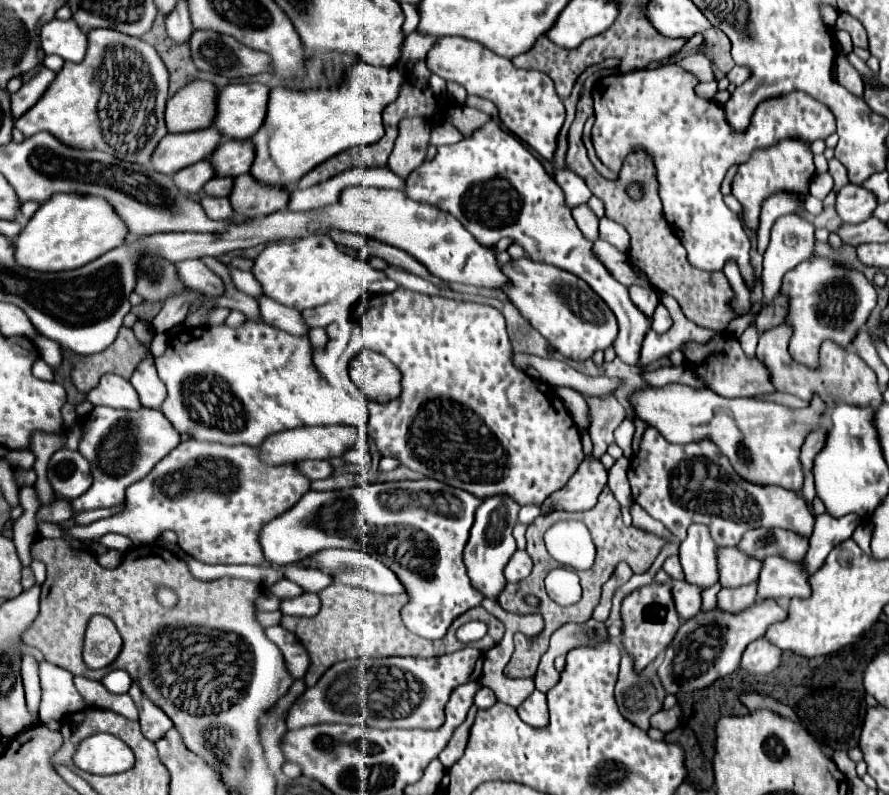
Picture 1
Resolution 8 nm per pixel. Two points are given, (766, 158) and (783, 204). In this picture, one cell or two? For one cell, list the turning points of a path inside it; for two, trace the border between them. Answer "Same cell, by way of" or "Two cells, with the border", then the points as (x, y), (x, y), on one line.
Two cells, with the border (756, 232), (760, 227), (762, 206), (768, 198), (776, 194), (788, 193), (796, 196), (802, 203)

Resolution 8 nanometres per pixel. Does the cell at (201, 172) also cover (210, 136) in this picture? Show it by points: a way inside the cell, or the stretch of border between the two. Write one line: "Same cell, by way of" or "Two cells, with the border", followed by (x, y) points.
Two cells, with the border (172, 175), (177, 173), (177, 171), (184, 169), (185, 167), (189, 167), (189, 165), (194, 165), (199, 161), (206, 160)

